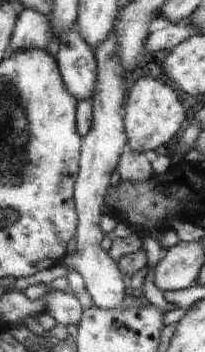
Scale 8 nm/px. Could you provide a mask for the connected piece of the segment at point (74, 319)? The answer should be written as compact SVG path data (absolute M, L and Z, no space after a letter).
M50 291L44 295L46 312L57 322L65 326L79 326L83 320L85 307L73 293L67 291Z

